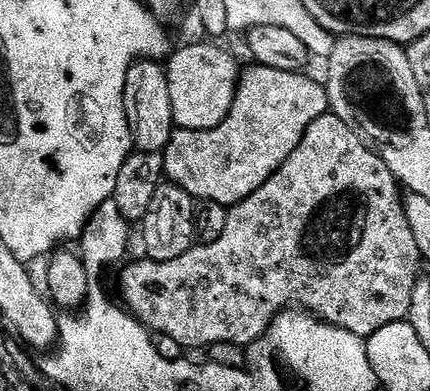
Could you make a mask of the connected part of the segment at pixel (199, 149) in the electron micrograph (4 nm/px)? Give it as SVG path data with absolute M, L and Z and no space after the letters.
M249 64L240 71L237 79L235 100L231 104L231 112L219 124L210 130L174 129L171 140L165 145L165 178L183 188L197 202L214 202L226 208L239 205L251 192L255 192L273 173L280 168L299 148L299 140L319 120L319 116L330 113L329 92L313 78L308 78L305 72L279 72L279 68L267 68Z

